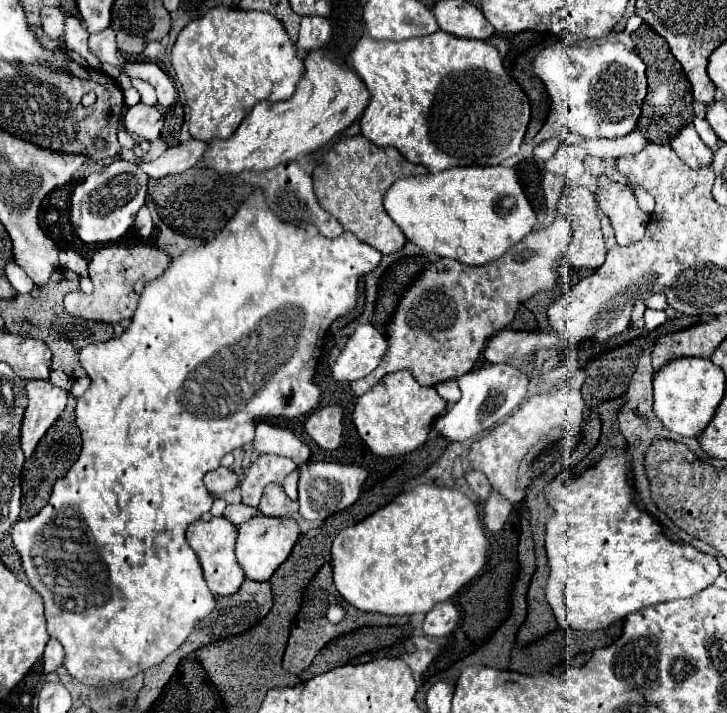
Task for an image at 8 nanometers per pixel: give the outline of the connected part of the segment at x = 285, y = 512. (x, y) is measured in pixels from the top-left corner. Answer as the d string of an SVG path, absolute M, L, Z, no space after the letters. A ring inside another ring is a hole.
M270 484L264 490L264 496L260 500L260 512L264 516L290 516L298 510L298 502L292 502L286 494L282 484Z

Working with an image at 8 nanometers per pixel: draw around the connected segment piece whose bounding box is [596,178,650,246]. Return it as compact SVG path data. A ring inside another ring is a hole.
M600 178L596 196L598 196L600 208L608 214L612 222L616 242L620 246L630 246L642 240L646 224L650 222L650 216L638 208L634 194L626 184Z

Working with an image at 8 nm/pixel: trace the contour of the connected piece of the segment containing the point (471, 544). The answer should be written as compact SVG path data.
M422 484L422 486L416 486L414 490L410 492L404 492L400 496L396 496L396 500L392 500L390 504L386 504L384 508L380 508L378 512L374 512L372 516L364 518L362 522L354 524L354 526L348 526L344 528L332 542L332 572L334 572L334 586L336 590L340 592L340 596L352 604L354 608L362 610L362 612L380 612L380 614L390 614L390 616L404 616L404 614L426 614L430 612L430 608L434 608L434 604L442 602L442 600L449 600L455 594L457 594L464 586L468 584L484 566L486 562L486 550L488 550L488 538L486 538L486 532L484 532L484 526L482 526L482 520L480 520L480 512L478 512L478 506L468 498L464 496L462 492L458 490L452 490L452 488L444 488L444 486L434 486L434 484Z

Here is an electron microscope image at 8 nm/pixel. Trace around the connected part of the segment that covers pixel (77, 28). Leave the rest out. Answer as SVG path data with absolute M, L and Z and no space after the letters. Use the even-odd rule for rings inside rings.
M66 16L66 34L64 34L64 44L76 52L78 56L82 56L90 68L98 70L100 66L100 60L90 52L88 48L88 32L86 32L86 26L76 20L74 16Z

